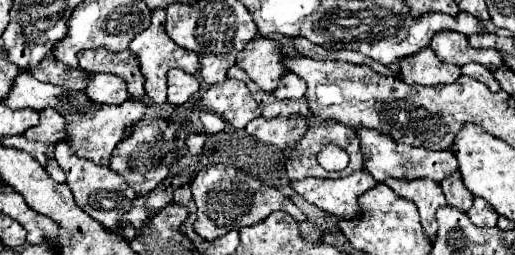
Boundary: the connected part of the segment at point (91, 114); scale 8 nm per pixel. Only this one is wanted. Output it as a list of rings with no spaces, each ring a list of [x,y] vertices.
[[[127,100],[121,106],[107,106],[107,104],[95,104],[87,110],[79,110],[73,114],[65,114],[67,118],[67,132],[71,132],[71,140],[67,140],[73,148],[75,154],[87,160],[93,160],[99,166],[109,166],[109,158],[117,142],[123,138],[125,128],[139,122],[145,116],[145,104],[141,100]]]

